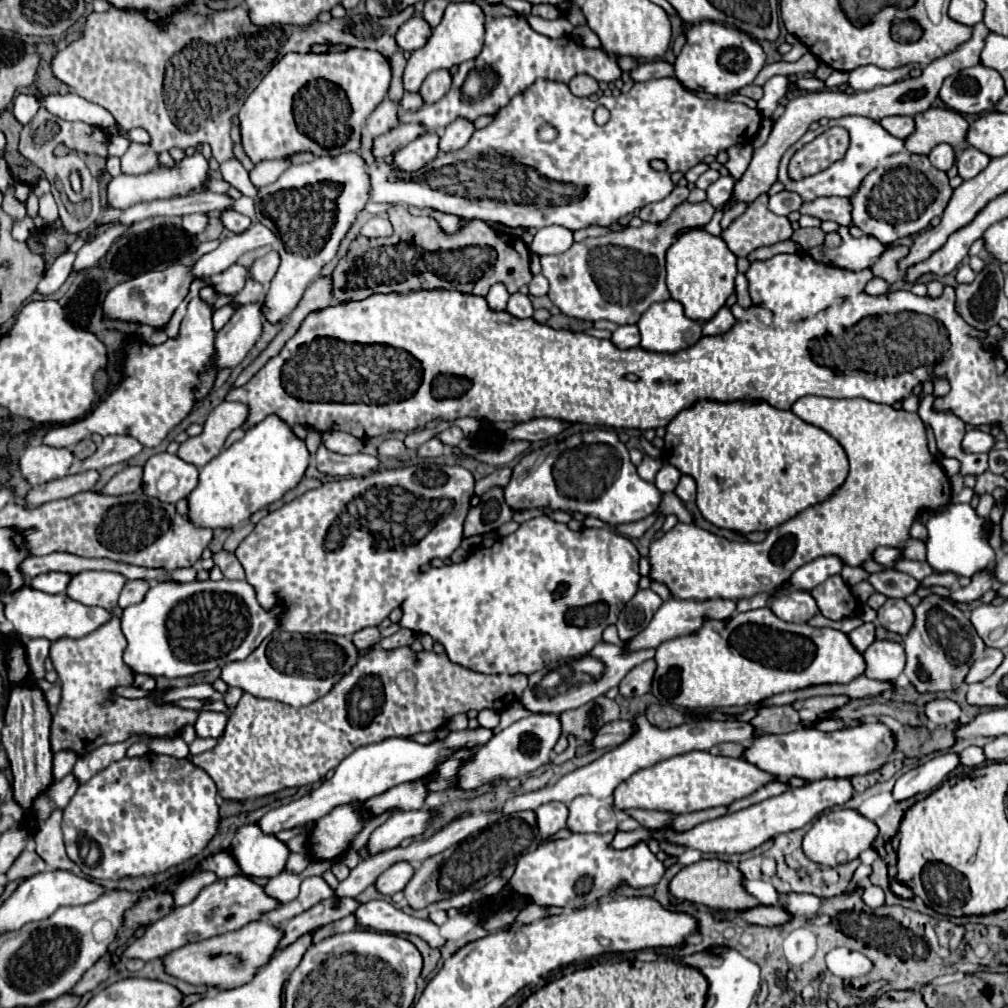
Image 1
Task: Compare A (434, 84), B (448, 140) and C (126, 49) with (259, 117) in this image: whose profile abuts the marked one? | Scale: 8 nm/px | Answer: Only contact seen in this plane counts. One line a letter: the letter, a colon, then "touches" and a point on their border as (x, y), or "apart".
A: apart
B: apart
C: touches (267, 73)

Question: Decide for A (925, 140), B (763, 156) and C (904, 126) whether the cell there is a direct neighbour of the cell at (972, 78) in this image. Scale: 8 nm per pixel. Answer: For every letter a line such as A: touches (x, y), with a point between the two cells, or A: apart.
A: touches (952, 110)
B: touches (955, 73)
C: apart

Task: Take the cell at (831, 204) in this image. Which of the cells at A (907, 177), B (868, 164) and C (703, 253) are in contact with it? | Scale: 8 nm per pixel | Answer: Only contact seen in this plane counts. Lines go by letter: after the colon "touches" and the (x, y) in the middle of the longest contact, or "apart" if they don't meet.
A: touches (851, 209)
B: touches (826, 196)
C: apart

